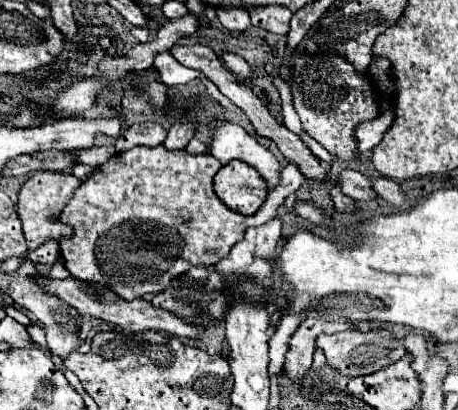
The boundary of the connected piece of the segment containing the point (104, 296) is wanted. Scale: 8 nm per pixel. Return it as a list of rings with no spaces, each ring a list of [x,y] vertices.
[[[42,278],[40,286],[46,288],[46,292],[56,294],[66,304],[74,306],[82,316],[100,318],[104,322],[118,324],[120,328],[126,328],[126,330],[132,330],[132,332],[144,332],[144,330],[158,330],[160,332],[160,330],[164,330],[168,334],[174,334],[174,336],[180,336],[180,338],[192,338],[192,340],[200,338],[200,332],[202,332],[202,328],[186,324],[176,314],[172,314],[172,312],[168,312],[164,308],[156,308],[144,298],[136,298],[136,300],[128,302],[128,300],[122,300],[118,294],[114,294],[110,288],[100,286],[96,282],[80,282],[80,280],[74,280],[74,278],[66,278],[66,280]]]

